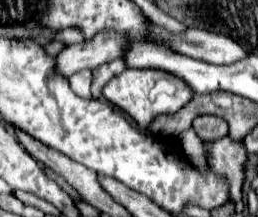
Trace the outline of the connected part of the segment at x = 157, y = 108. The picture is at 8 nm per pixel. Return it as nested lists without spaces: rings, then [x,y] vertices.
[[[125,69],[119,77],[111,79],[105,85],[103,95],[107,101],[123,109],[141,129],[147,129],[157,115],[169,115],[185,107],[187,101],[191,101],[193,91],[181,77],[175,77],[159,69]]]

